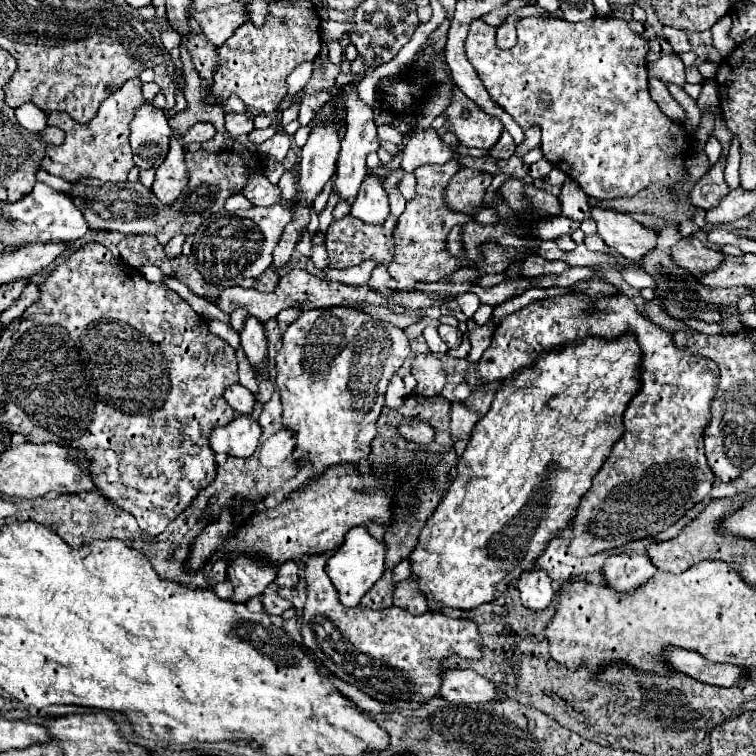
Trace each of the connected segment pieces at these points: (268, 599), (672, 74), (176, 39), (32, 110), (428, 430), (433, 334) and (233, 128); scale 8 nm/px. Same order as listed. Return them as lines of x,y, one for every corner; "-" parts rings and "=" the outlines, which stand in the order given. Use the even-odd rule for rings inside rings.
266,588
264,594
262,594
262,606
264,606
264,612
268,614
276,614
276,616
282,616
288,608
292,608
292,602
282,598
276,590
272,588
=
668,54
668,56
662,56
656,62
650,62
648,64
648,74
652,78
662,80
662,82
674,82
678,86
686,84
684,64
682,64
682,60
676,54
=
165,26
161,33
161,41
164,47
169,51
173,48
179,47
181,44
181,36
172,28
=
24,104
16,108
16,120
28,130
28,132
42,132
46,128
46,114
32,106
32,104
=
406,418
406,420
402,420
400,426
398,426
398,430
400,430
402,438
406,438
408,442
416,442
420,446
426,446
426,444
434,442
434,436
436,436
434,434
436,430
432,430
430,422
420,422
418,418
=
427,326
423,331
423,337
430,352
438,354
438,352
446,352
446,350
448,350
446,344
444,344
443,340
440,338
436,327
=
236,112
226,114
226,130
228,130
232,136
250,134
250,132
254,130
252,116
250,116
250,114
236,114

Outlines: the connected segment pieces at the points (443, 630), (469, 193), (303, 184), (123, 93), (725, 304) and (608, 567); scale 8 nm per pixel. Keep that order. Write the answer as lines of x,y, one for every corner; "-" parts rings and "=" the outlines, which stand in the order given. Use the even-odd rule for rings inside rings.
310,554
304,560
304,578
306,578
306,590
308,600
302,614
302,640
308,650
314,652
314,656
330,668
338,678
346,680
348,684
356,686
364,694
380,700
380,702
410,702
410,704
424,704
426,700
440,696
440,666
450,654
458,654
462,658
480,658
480,644
482,638
478,634
478,626
468,618
450,618
444,612
424,612
422,616
408,614
406,610
400,610
398,606
388,606
382,610
372,610
368,606
354,606
346,608
336,598
336,588
332,586
328,574
326,574
326,560
328,554
=
460,168
444,190
444,202
448,202
450,210
462,210
466,214
474,214
480,208
482,196
490,186
490,182
492,182
490,174
=
318,126
310,132
300,160
300,188
304,200
312,204
324,184
330,180
340,150
340,136
336,126
=
132,78
120,86
120,90
112,92
98,108
96,116
88,124
80,124
72,120
66,112
52,112
48,114
48,124
64,130
66,138
60,146
46,146
46,156
42,160
42,168
54,176
64,180
78,180
84,176
100,178
102,182
126,182
128,172
134,168
132,150
130,150
130,130
128,124
132,122
134,108
144,102
140,92
142,82
140,78
=
656,248
654,252
648,252
642,260
642,268
646,274
652,276
656,282
654,294
656,300
666,308
666,312
672,318
678,320
702,320
702,322
720,322
736,314
736,304
742,298
742,294
752,294
750,288
710,288
710,286
700,286
692,274
682,270
682,266
676,266
672,262
672,252
668,248
=
626,552
618,556
610,556
604,564
604,578
616,592
632,592
640,584
648,582
656,574
656,566
652,566
652,560
648,554
638,552

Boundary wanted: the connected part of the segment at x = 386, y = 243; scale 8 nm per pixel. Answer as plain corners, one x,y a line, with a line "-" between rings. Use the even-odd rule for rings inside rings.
346,214
340,220
332,220
328,232
326,232
326,250
330,256
330,268
350,268
358,266
364,260
374,260
380,266
388,266
392,262
396,242
394,234
386,230
384,226
372,226
366,222
360,222
352,218
352,214

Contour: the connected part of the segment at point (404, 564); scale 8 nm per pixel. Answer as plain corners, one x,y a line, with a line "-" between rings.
402,560
396,568
394,568
394,582
400,582
400,580
406,580
412,576
412,566
408,560

